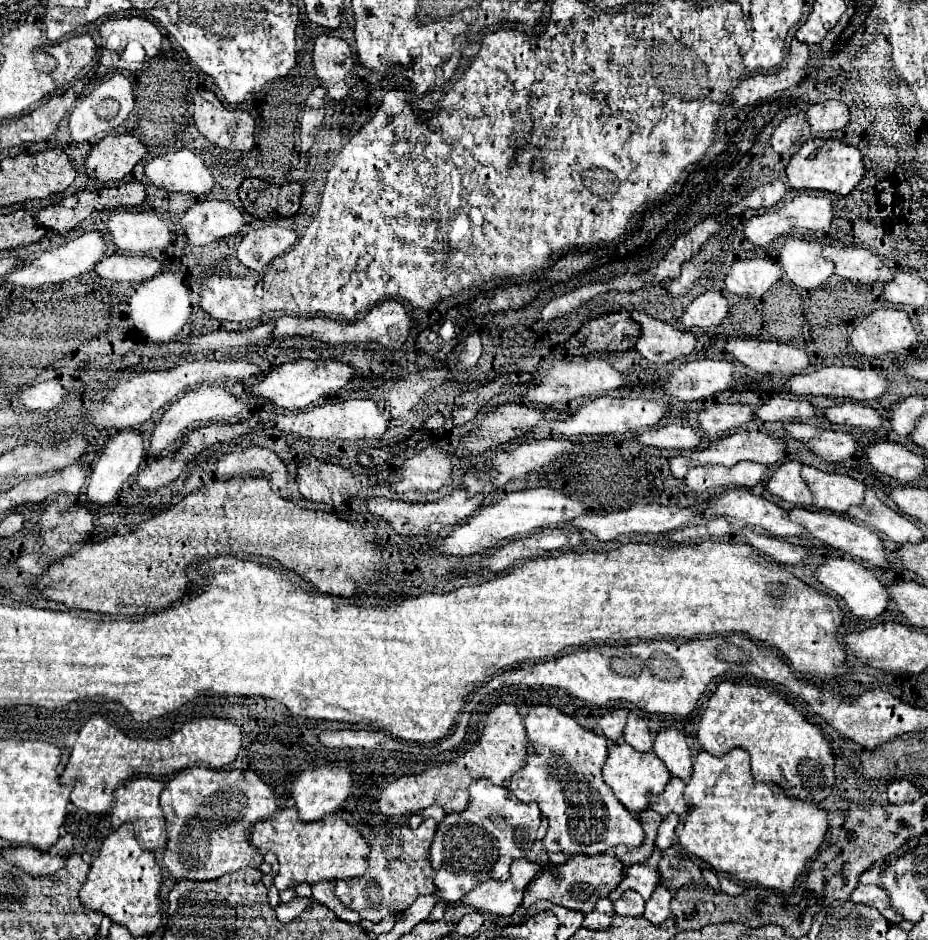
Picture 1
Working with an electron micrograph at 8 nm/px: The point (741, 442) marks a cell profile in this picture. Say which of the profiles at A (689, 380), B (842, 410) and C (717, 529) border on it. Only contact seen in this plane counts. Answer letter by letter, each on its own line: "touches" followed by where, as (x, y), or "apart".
A: apart
B: apart
C: apart

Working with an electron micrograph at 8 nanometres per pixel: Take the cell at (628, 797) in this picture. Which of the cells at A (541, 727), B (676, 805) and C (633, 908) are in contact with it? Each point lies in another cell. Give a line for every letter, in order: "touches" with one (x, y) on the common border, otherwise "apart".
A: touches (611, 788)
B: touches (660, 793)
C: apart

